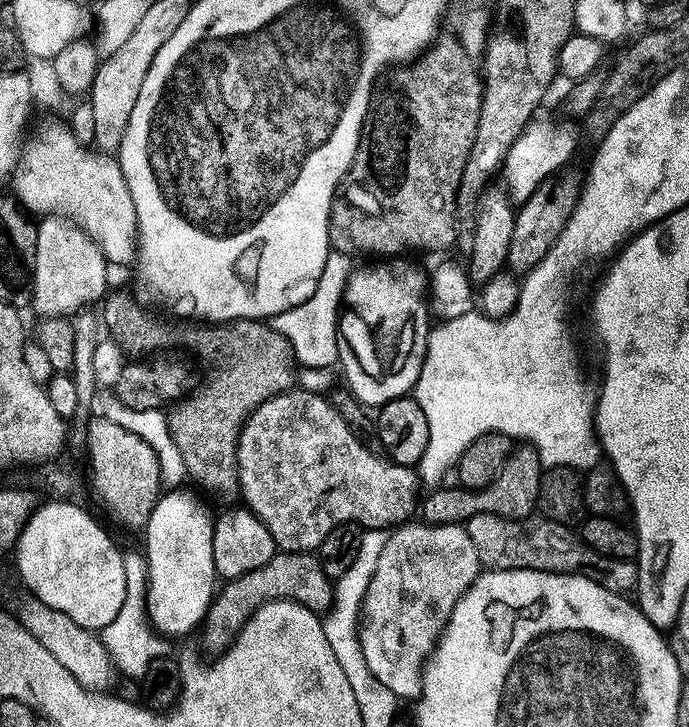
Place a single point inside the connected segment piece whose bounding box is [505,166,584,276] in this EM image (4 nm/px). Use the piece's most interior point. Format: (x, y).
(539, 222)

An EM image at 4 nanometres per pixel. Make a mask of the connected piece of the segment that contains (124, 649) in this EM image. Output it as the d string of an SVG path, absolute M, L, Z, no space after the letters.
M138 551L123 553L125 564L126 588L125 601L117 617L102 631L106 650L112 655L112 663L125 677L140 678L147 673L150 662L161 659L167 652L167 641L162 639L149 623L145 600L148 594L148 562Z

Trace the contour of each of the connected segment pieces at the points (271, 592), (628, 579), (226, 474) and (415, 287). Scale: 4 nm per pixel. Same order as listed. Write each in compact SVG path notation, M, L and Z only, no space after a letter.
M277 551L270 562L266 562L266 566L258 566L258 570L237 576L223 586L225 588L221 587L213 596L202 621L204 644L216 650L230 647L240 627L268 600L293 600L317 614L327 612L332 604L333 585L330 577L321 570L319 559L310 552Z
M474 514L466 525L470 542L478 550L478 558L485 569L525 568L543 572L575 572L588 576L598 586L611 592L632 594L636 591L637 565L631 560L615 560L594 550L569 525L549 520L543 514L533 514L522 520L511 520L498 514Z
M112 312L108 317L103 317L102 324L105 329L109 328L111 339L120 336L120 347L133 357L143 357L143 352L160 354L165 350L185 348L186 351L193 352L198 359L208 363L212 370L212 381L177 399L167 409L169 434L182 456L189 477L193 476L210 495L217 496L220 500L237 499L240 479L236 473L236 443L244 428L244 422L252 411L262 406L262 402L289 391L297 383L298 363L296 355L292 353L292 343L271 323L263 320L230 320L227 324L168 320L159 320L156 316L148 316L145 320L120 320L119 314Z
M392 258L387 262L368 262L365 268L357 267L352 275L348 277L348 284L344 288L344 299L342 301L343 311L340 314L340 322L338 325L338 339L340 342L340 355L338 357L339 367L344 367L344 376L348 379L348 384L352 387L352 392L364 404L373 404L379 406L390 402L399 396L409 395L415 389L418 382L418 374L422 370L422 362L424 355L428 349L428 334L430 331L430 305L426 297L429 295L429 277L424 274L420 268L415 268L408 258Z

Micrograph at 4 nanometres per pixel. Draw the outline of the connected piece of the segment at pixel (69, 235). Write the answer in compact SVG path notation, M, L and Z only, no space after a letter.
M44 216L39 221L36 230L36 261L34 262L34 290L32 291L32 302L30 305L31 311L37 312L37 317L47 318L50 316L63 316L65 318L72 318L77 315L81 310L87 309L94 300L99 301L101 297L109 291L110 285L108 285L108 271L110 271L110 265L104 252L99 248L97 244L88 236L87 232L80 227L79 224L68 219L67 216Z

